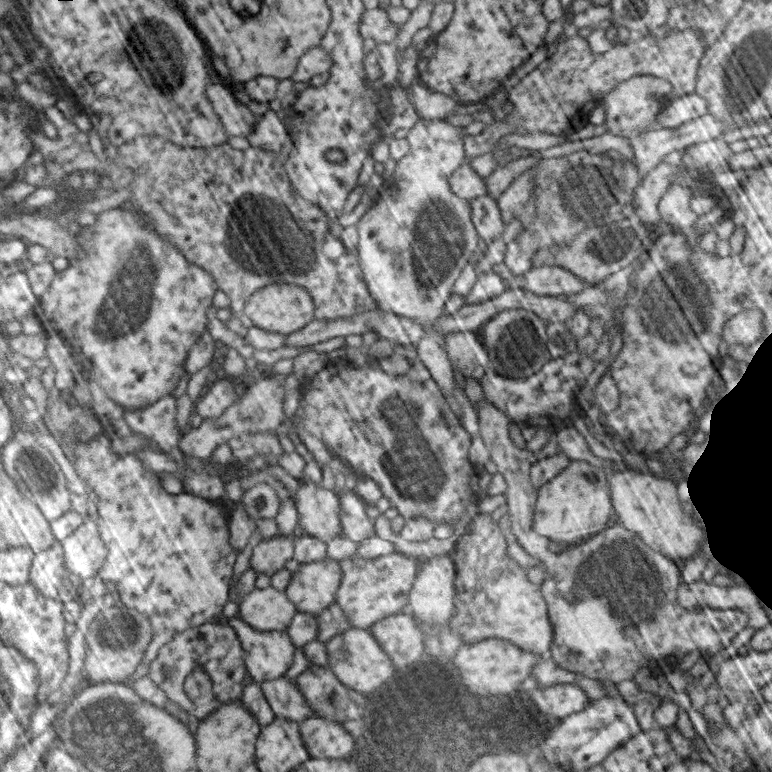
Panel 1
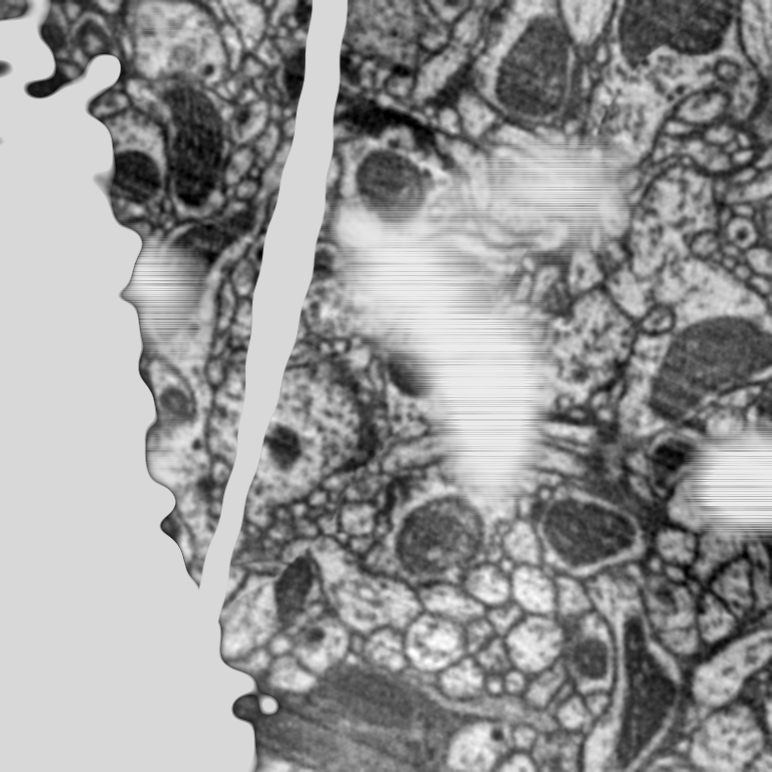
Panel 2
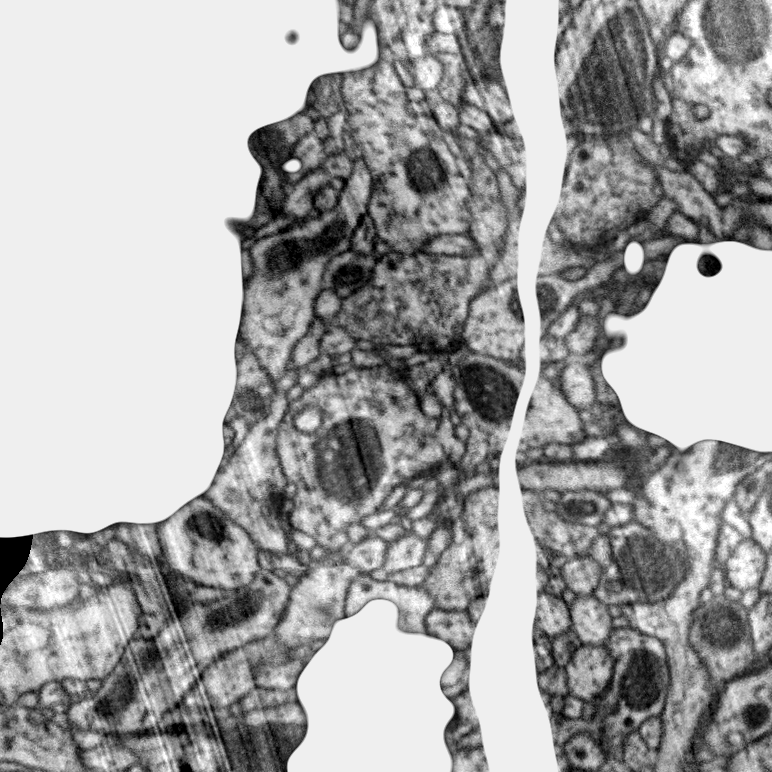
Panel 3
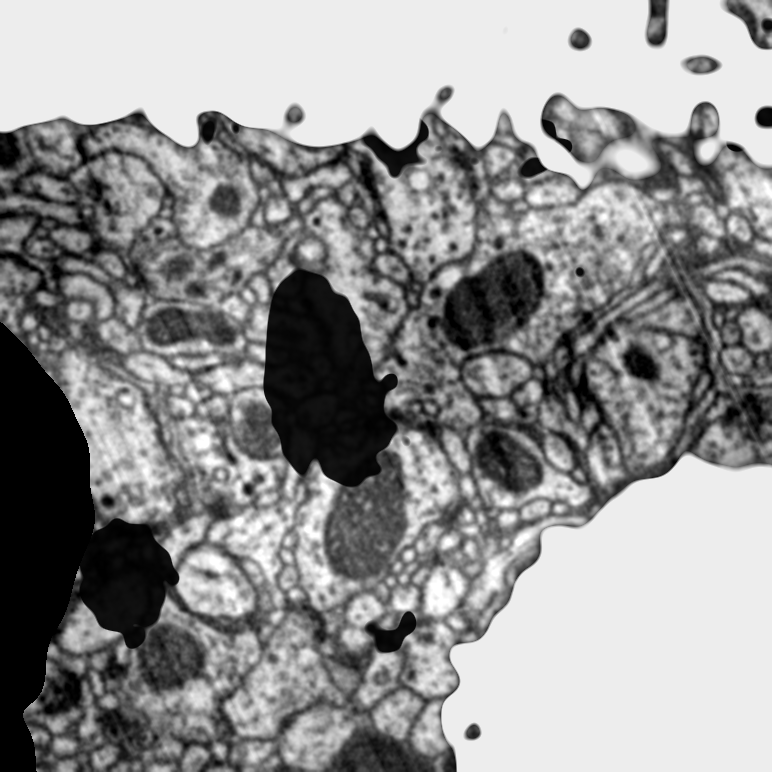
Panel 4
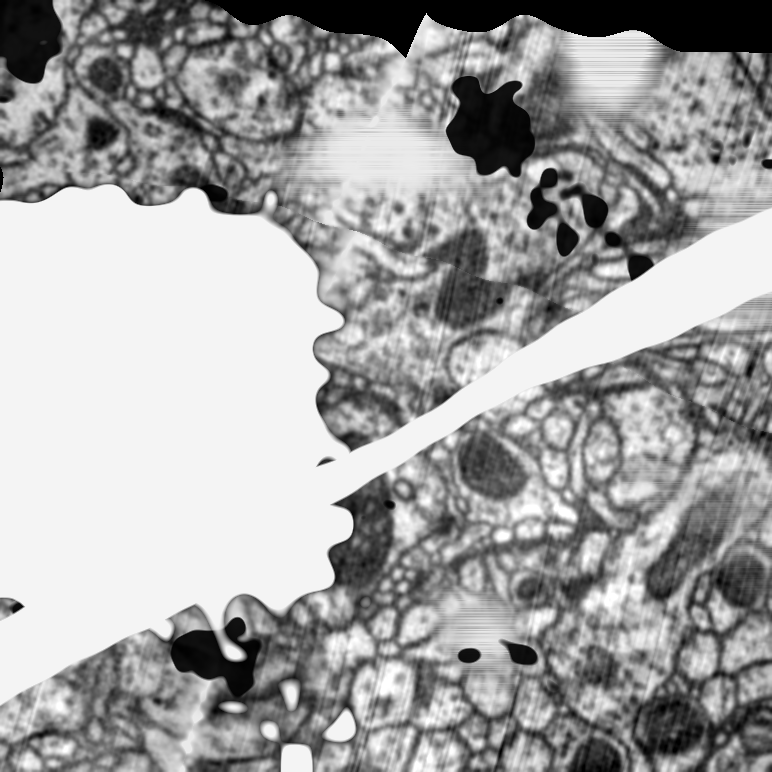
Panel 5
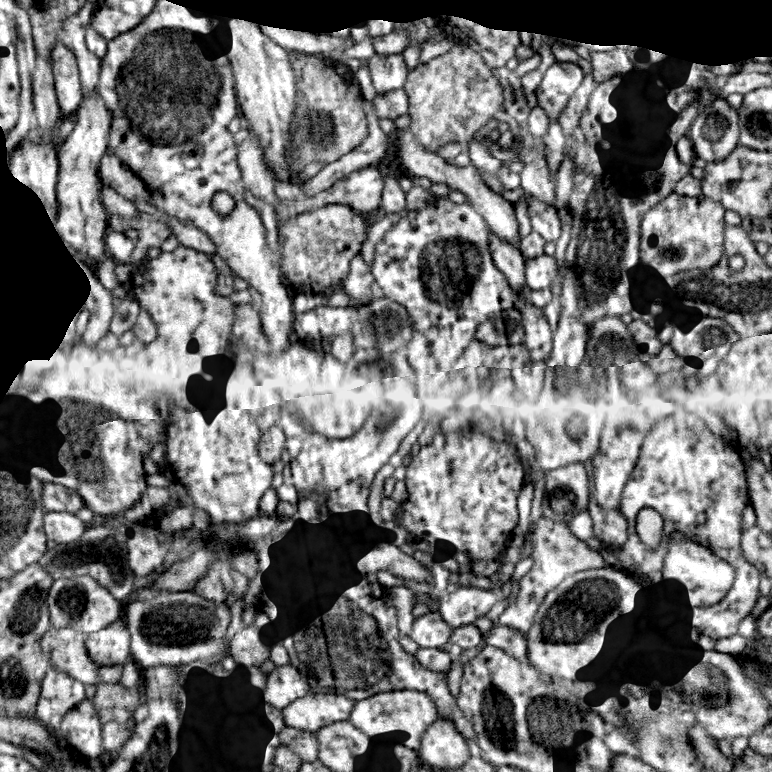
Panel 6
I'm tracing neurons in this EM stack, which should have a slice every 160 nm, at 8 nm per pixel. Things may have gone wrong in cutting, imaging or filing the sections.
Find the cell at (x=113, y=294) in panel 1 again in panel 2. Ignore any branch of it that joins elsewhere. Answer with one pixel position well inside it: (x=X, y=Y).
(x=588, y=348)

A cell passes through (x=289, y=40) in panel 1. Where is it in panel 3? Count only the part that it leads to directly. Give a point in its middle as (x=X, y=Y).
(x=487, y=94)

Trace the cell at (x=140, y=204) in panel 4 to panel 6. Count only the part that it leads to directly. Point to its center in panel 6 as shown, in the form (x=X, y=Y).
(x=740, y=181)

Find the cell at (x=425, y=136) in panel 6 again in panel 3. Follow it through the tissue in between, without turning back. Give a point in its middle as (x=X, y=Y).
(x=387, y=15)

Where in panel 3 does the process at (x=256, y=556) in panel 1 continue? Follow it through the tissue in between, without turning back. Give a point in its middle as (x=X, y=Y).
(x=583, y=575)

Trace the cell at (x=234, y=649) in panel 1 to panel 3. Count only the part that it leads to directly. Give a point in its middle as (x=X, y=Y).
(x=639, y=691)

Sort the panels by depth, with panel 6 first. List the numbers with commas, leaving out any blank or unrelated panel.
6, 2, 3, 5, 4, 1

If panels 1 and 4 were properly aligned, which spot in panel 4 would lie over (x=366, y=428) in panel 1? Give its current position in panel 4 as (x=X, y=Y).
(x=412, y=495)

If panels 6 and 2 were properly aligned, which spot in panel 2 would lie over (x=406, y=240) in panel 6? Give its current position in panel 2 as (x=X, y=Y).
(x=435, y=175)

